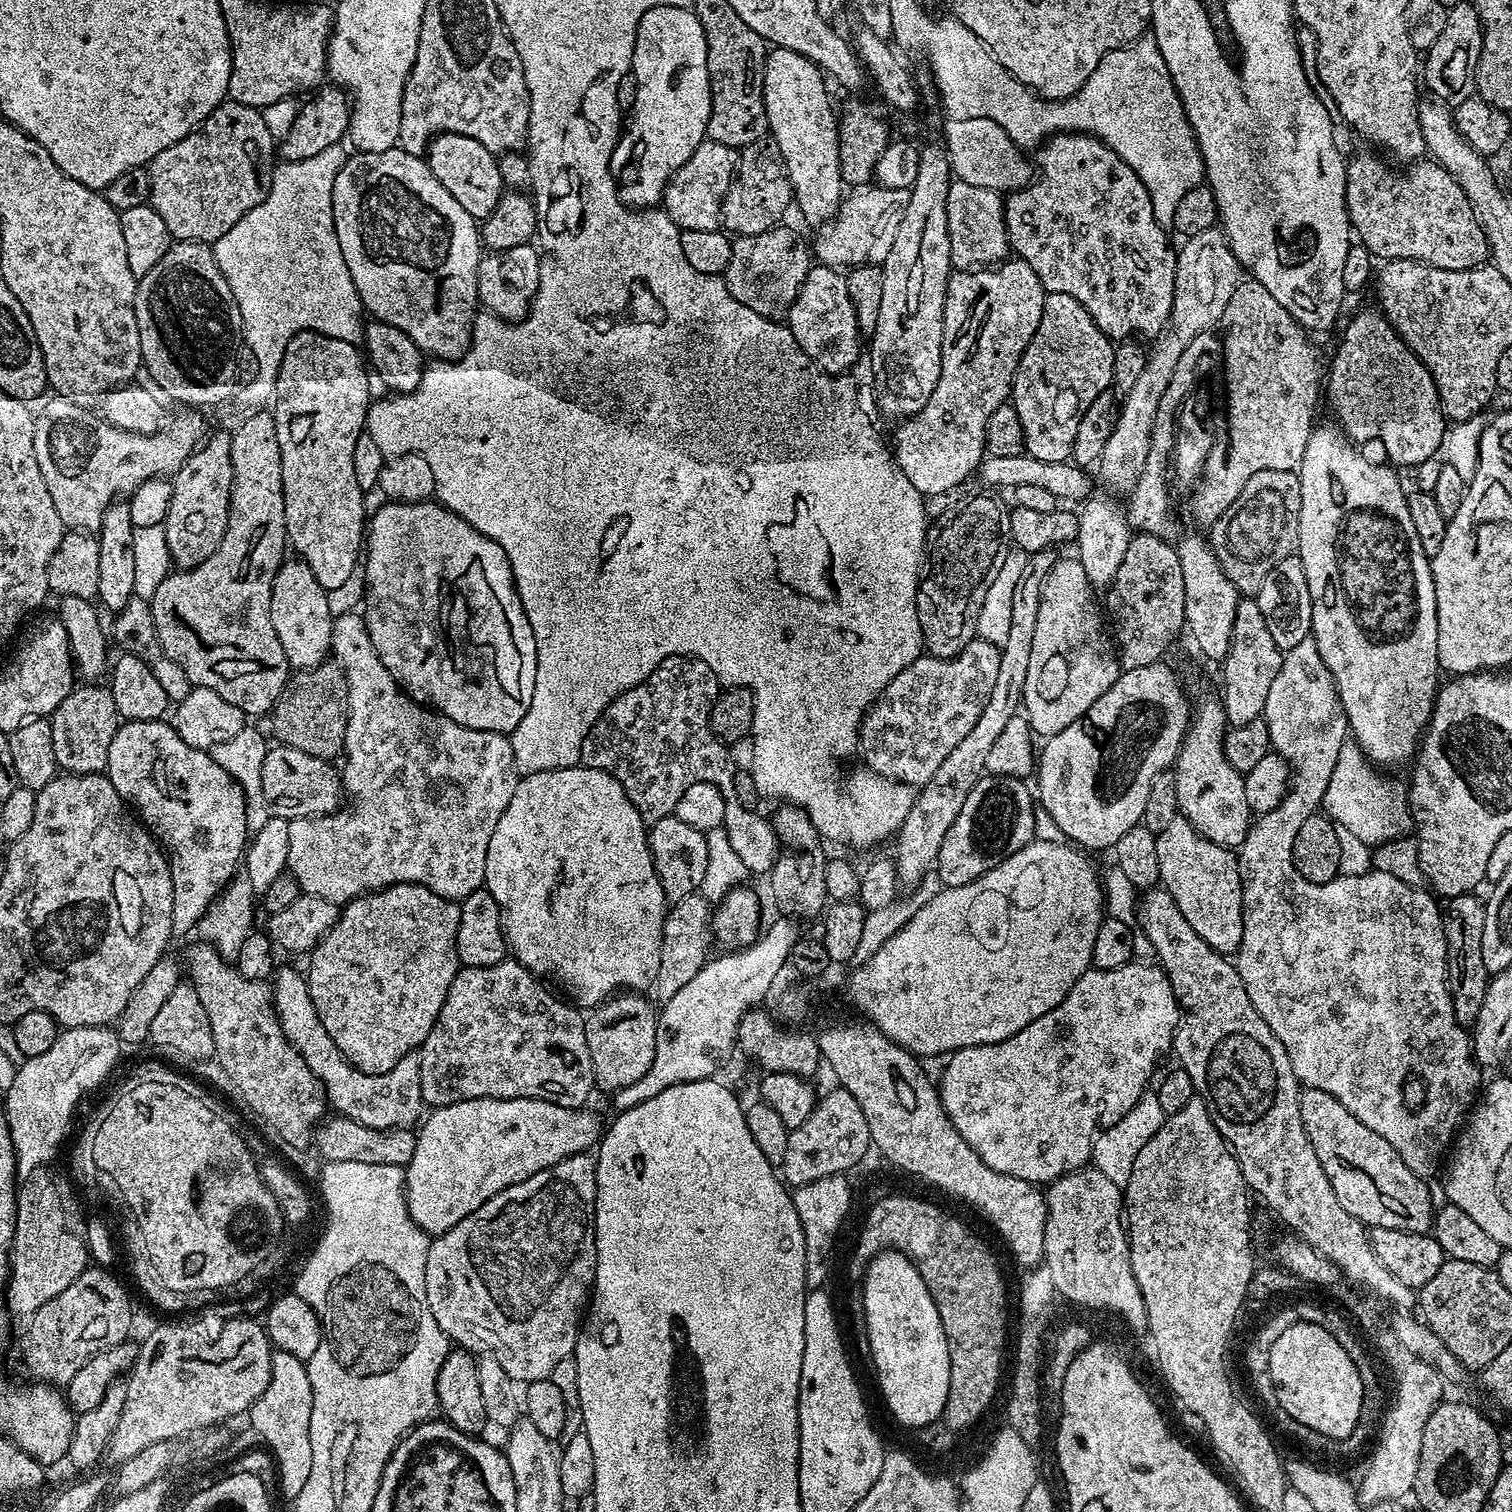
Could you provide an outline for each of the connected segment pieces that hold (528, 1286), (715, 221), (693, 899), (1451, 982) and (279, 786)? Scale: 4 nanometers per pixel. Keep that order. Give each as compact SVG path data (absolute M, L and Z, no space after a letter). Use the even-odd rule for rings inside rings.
M581 1154L567 1156L562 1162L550 1166L546 1170L538 1170L526 1182L518 1182L490 1198L474 1214L466 1214L462 1222L458 1222L441 1236L435 1237L428 1245L426 1254L426 1302L430 1306L430 1314L434 1314L434 1322L448 1335L449 1341L461 1349L473 1354L487 1354L502 1364L503 1370L515 1382L525 1385L535 1380L547 1380L552 1375L554 1366L562 1362L562 1358L572 1356L576 1351L576 1339L582 1331L582 1321L590 1304L592 1286L596 1283L596 1162L591 1155Z
M705 139L690 156L690 162L682 166L668 181L668 189L664 192L662 201L663 211L676 223L681 230L717 230L721 227L720 211L724 205L726 194L730 190L732 181L738 175L740 166L740 152L730 146L722 146L722 142Z
M693 894L675 901L664 913L662 938L660 939L660 953L658 954L658 974L654 981L656 988L655 999L663 1002L674 998L694 974L706 962L704 951L710 944L710 904L703 896Z
M1467 892L1451 897L1442 908L1444 937L1448 943L1448 989L1452 995L1454 1016L1461 1026L1475 1025L1490 979L1486 962L1482 962L1482 926L1486 926L1485 901L1478 897L1479 895Z
M272 746L266 754L266 762L262 762L262 794L268 803L269 813L283 820L305 820L307 816L329 816L342 804L340 801L342 776L335 763L314 758L314 754L302 754L302 750Z

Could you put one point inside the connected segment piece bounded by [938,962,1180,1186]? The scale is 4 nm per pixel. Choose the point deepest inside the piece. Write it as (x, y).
(1031, 1106)

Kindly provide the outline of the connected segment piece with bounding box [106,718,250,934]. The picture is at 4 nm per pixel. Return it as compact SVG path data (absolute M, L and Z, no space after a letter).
M161 718L151 720L146 726L129 727L132 729L128 732L128 748L111 753L106 775L125 804L134 809L140 823L162 845L168 857L168 867L172 869L172 930L176 934L191 933L209 906L224 891L228 881L237 875L250 833L246 826L246 802L238 782L234 782L234 778L214 762L211 751L182 742L175 727L166 721Z

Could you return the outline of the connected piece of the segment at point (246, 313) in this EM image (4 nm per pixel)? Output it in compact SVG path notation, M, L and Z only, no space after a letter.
M343 143L326 146L314 158L299 160L297 164L277 163L272 169L266 198L214 242L216 261L242 314L243 343L258 358L257 385L275 385L286 346L299 332L317 332L355 345L364 339L364 305L360 303L350 270L346 270L346 258L342 258L342 246L338 246L338 234L334 230L334 178L338 178L350 155L344 147Z

